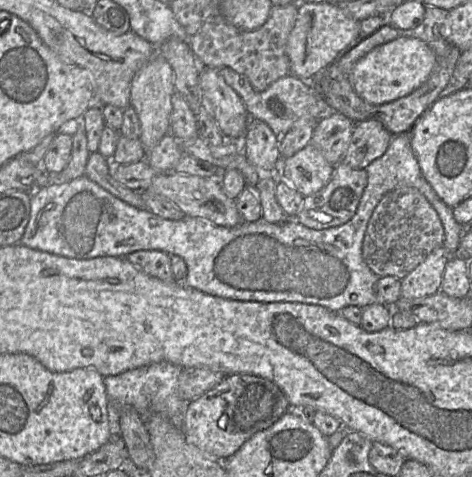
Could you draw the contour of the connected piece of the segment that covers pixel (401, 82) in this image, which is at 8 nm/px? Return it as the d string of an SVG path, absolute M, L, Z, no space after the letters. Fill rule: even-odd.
M399 37L371 50L353 69L353 88L366 102L381 105L407 96L421 87L436 64L434 51L424 41Z

